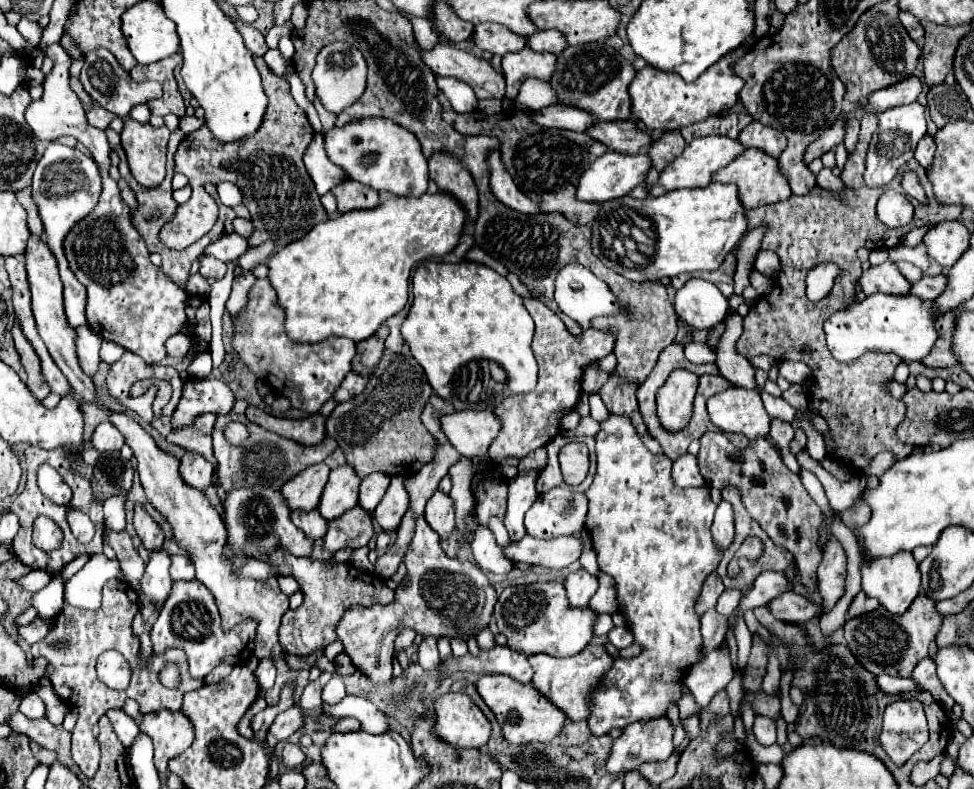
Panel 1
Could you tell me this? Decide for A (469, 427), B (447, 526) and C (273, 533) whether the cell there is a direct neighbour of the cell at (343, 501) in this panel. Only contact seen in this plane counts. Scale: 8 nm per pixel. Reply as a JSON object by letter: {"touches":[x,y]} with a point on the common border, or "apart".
{"A":"apart","B":"apart","C":"apart"}

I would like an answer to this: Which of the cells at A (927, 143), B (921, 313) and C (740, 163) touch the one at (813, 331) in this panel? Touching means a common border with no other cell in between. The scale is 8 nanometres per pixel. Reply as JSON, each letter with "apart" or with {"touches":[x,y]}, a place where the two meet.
{"A":{"touches":[919,164]},"B":{"touches":[858,357]},"C":{"touches":[769,204]}}

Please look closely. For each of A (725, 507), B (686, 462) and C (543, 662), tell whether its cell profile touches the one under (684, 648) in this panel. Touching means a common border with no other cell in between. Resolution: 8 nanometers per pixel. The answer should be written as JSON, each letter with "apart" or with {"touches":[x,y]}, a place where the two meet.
{"A":{"touches":[712,531]},"B":{"touches":[681,487]},"C":{"touches":[594,688]}}

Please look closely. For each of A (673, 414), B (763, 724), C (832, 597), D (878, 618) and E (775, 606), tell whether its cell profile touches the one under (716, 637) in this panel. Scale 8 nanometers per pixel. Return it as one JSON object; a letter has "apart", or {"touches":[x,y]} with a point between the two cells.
{"A":"apart","B":"apart","C":"apart","D":"apart","E":"apart"}

